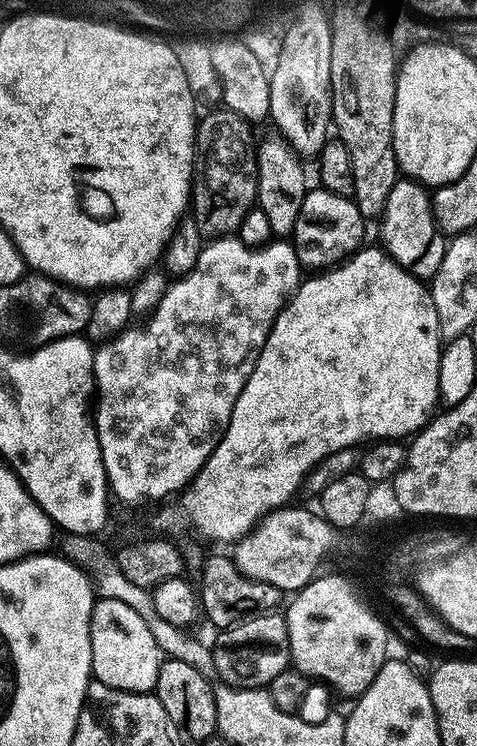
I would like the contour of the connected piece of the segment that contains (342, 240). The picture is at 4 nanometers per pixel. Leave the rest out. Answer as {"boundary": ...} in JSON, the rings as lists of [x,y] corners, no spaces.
{"boundary":[[[316,186],[304,195],[302,210],[290,233],[301,265],[308,270],[327,270],[345,260],[361,247],[366,219],[352,198],[339,196]]]}

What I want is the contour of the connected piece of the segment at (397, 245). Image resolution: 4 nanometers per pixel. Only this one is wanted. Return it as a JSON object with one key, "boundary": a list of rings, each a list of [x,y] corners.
{"boundary":[[[407,178],[397,179],[385,200],[378,224],[381,240],[379,243],[395,264],[405,268],[421,282],[431,281],[432,276],[438,274],[438,266],[442,266],[444,257],[446,237],[436,226],[436,220],[432,216],[430,192],[425,185]]]}

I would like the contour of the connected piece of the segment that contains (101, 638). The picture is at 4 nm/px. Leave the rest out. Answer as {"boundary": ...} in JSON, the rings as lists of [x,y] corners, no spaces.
{"boundary":[[[120,596],[99,597],[91,612],[92,672],[97,683],[123,692],[155,691],[162,653],[148,624]]]}

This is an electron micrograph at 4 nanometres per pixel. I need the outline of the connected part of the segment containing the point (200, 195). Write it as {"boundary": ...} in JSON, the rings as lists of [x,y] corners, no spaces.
{"boundary":[[[208,110],[199,119],[196,132],[196,163],[192,178],[190,216],[196,220],[197,228],[204,238],[228,238],[244,224],[251,208],[257,207],[258,166],[256,165],[257,141],[252,141],[253,125],[227,110]]]}

